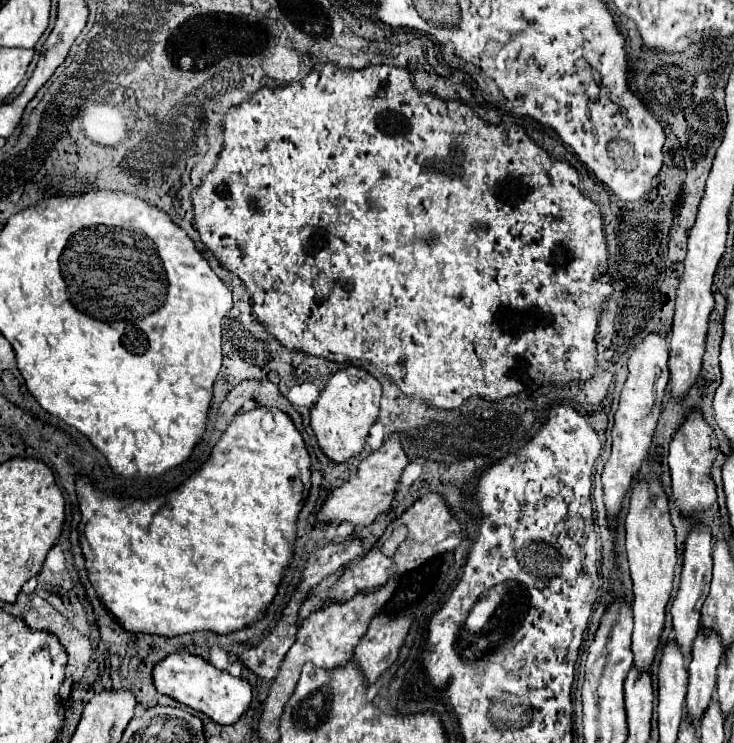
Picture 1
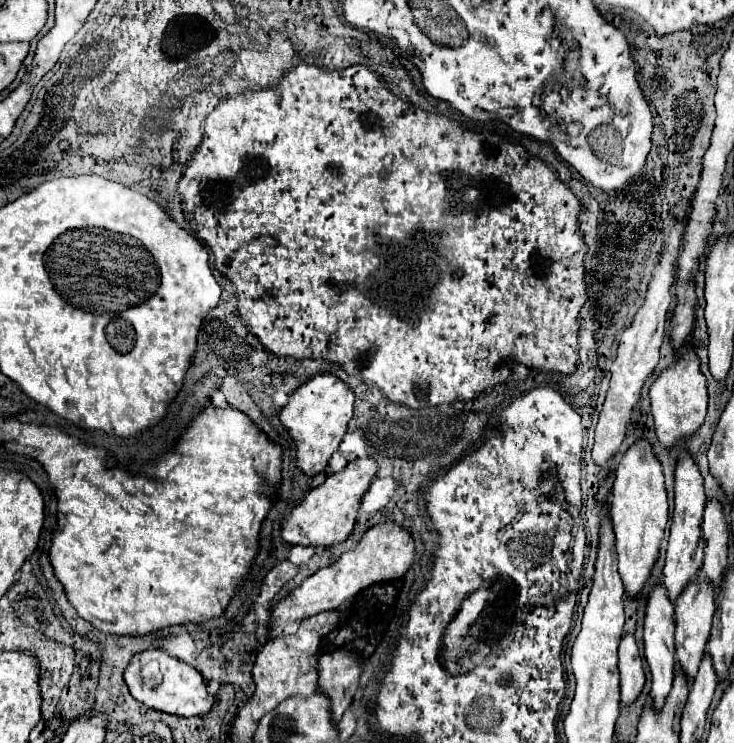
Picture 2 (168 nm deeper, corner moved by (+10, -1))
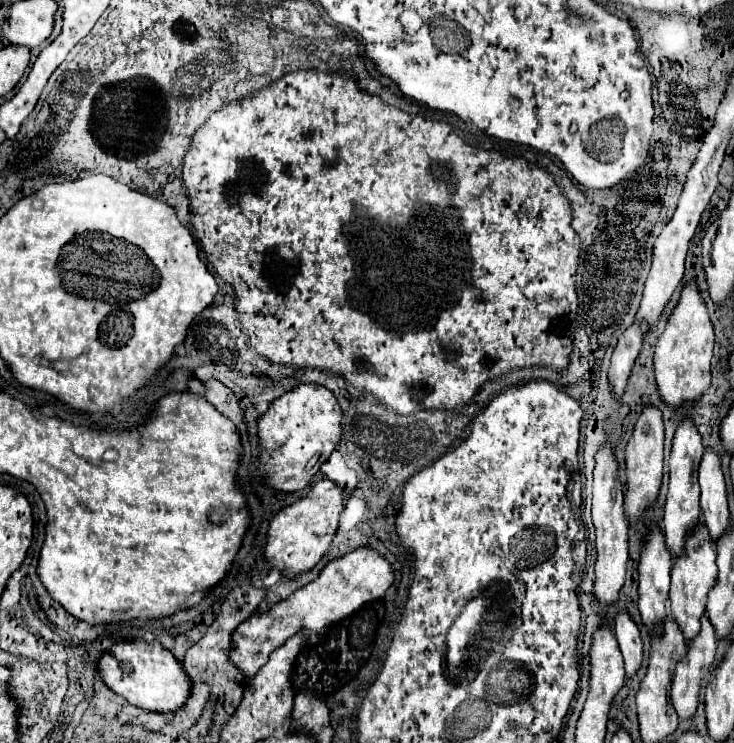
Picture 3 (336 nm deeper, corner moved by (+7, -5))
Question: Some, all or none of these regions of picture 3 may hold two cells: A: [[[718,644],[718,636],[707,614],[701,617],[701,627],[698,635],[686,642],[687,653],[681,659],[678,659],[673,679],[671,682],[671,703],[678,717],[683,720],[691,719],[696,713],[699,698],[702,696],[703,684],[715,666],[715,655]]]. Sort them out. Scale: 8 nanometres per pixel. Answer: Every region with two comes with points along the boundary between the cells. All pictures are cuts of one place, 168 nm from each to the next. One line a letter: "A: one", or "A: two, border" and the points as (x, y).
A: one

